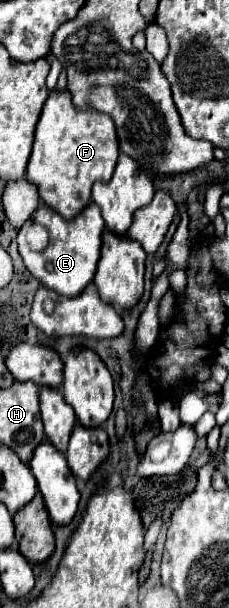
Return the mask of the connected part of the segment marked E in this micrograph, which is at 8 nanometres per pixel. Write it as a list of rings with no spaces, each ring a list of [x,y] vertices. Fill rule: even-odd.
[[[91,203],[89,209],[85,209],[85,213],[79,213],[77,217],[73,217],[73,221],[65,221],[65,217],[53,213],[53,209],[49,209],[47,205],[41,205],[33,213],[31,221],[37,221],[47,227],[49,245],[41,253],[31,251],[23,237],[25,231],[23,229],[19,231],[19,253],[21,253],[27,269],[49,289],[53,289],[65,297],[79,295],[85,289],[85,285],[89,285],[95,277],[99,251],[101,251],[101,235],[105,231],[105,223],[101,221],[101,209],[97,209],[97,205]]]

